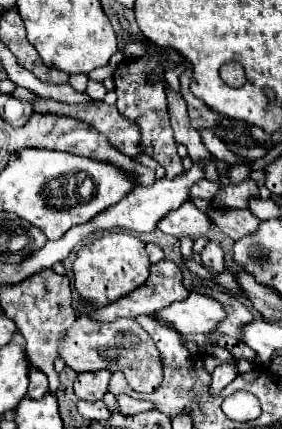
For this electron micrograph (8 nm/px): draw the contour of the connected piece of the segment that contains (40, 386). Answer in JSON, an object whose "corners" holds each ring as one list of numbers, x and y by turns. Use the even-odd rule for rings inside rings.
{"corners":[[31,370,31,372,29,372,27,396,29,396,29,398,43,398,47,392,49,392,47,376,45,376,41,370]]}

